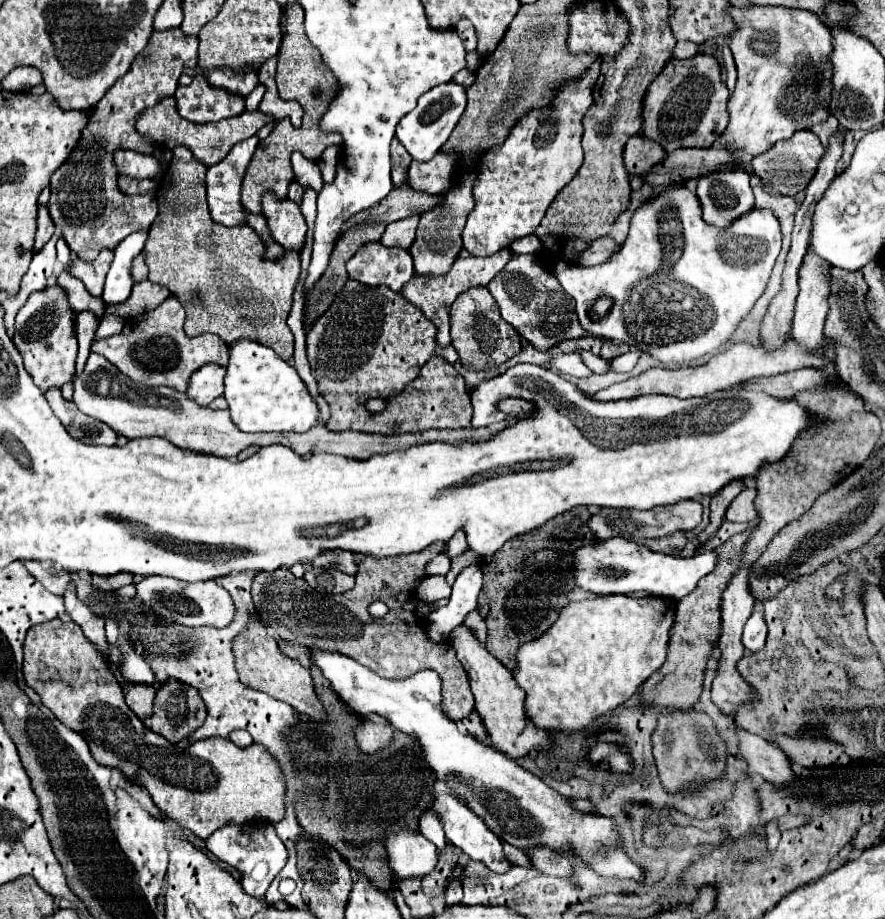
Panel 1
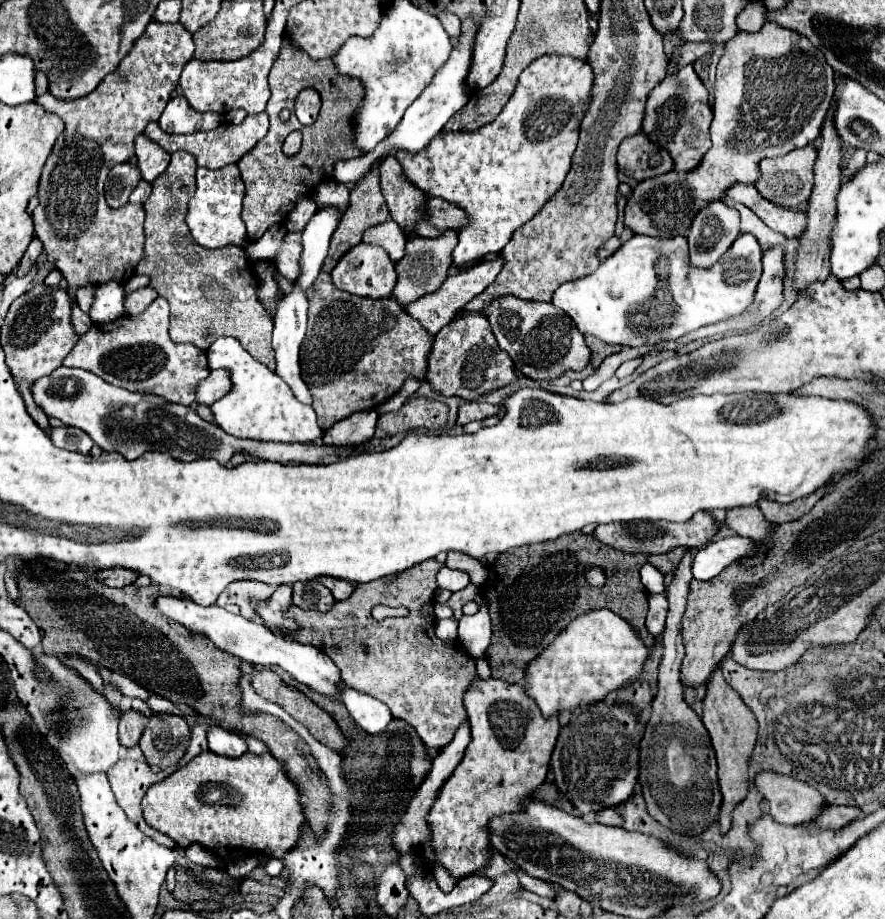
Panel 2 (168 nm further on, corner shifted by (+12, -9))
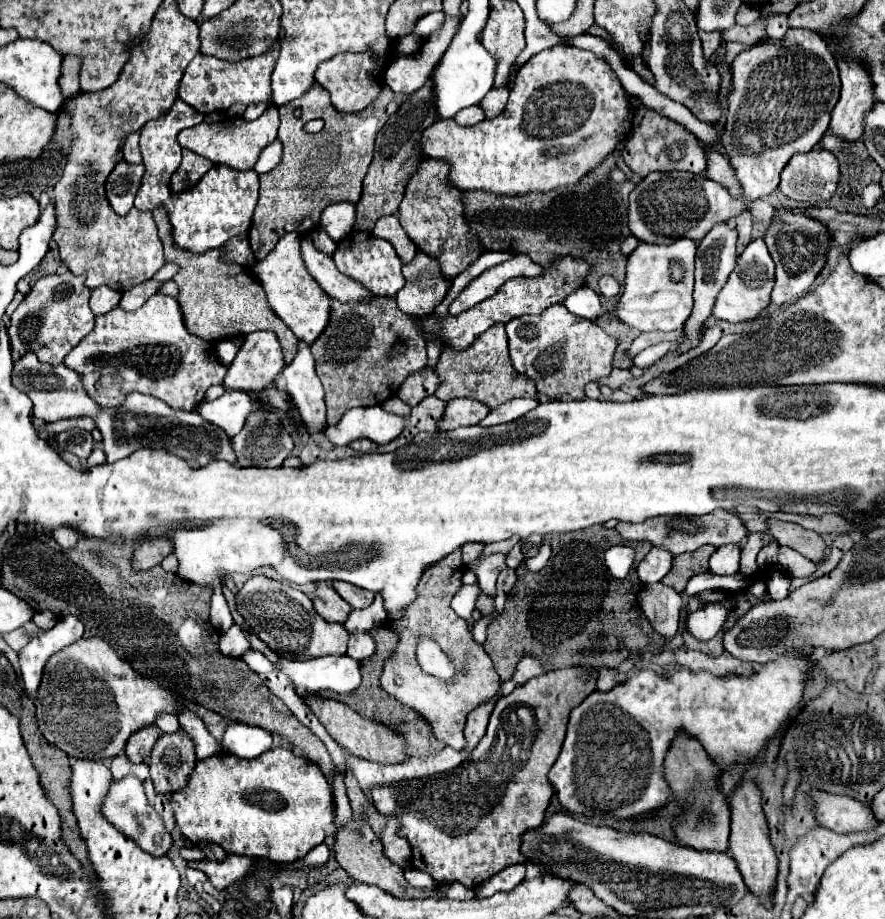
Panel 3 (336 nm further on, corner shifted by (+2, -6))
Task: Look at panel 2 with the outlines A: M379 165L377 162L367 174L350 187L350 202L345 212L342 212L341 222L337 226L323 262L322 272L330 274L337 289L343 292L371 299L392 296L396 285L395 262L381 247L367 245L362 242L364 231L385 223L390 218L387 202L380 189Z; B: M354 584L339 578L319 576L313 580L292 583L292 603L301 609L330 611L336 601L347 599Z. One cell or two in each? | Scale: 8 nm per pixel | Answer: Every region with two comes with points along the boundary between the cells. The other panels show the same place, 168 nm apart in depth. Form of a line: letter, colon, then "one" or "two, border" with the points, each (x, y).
A: two, border (362, 242), (355, 244), (348, 250), (338, 260), (330, 274)
B: two, border (316, 580), (327, 589), (336, 600)

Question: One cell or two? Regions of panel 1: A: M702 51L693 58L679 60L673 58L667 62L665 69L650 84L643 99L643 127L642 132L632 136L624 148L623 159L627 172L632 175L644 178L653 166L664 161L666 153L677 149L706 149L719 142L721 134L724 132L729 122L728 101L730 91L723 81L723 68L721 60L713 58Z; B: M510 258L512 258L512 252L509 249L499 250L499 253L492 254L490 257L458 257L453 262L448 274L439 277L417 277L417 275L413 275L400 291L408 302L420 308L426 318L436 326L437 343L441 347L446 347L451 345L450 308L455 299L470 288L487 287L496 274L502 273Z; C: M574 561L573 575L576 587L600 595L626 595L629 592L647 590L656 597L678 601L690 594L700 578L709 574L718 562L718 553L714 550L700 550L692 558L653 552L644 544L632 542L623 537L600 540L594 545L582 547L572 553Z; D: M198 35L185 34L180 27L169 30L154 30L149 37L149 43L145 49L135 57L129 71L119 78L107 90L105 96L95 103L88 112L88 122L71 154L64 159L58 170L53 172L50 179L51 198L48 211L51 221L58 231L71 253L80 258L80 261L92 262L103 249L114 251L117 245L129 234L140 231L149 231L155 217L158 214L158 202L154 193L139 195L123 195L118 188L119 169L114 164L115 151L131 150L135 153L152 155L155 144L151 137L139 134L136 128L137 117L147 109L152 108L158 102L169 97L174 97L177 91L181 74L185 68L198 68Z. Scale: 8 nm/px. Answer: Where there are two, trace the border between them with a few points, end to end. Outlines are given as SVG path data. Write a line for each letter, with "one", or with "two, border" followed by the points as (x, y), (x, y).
A: two, border (640, 134), (656, 141), (666, 152)
B: one
C: one
D: one

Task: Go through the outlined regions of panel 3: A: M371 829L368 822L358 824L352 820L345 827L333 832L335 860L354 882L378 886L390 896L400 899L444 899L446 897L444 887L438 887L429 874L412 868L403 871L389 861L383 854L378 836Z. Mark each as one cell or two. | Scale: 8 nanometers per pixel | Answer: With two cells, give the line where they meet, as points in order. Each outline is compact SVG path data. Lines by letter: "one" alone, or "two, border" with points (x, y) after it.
A: two, border (404, 871), (403, 877), (410, 885), (417, 887), (430, 885), (433, 888), (438, 888)

